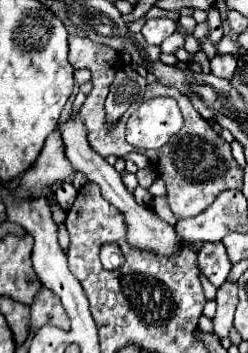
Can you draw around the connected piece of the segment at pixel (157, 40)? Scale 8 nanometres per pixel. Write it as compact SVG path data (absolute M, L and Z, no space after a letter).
M153 18L153 20L147 20L147 22L145 22L141 34L145 36L147 44L159 46L169 34L175 32L175 26L177 26L177 24L175 24L173 20L169 20L169 18L157 18L157 20Z

